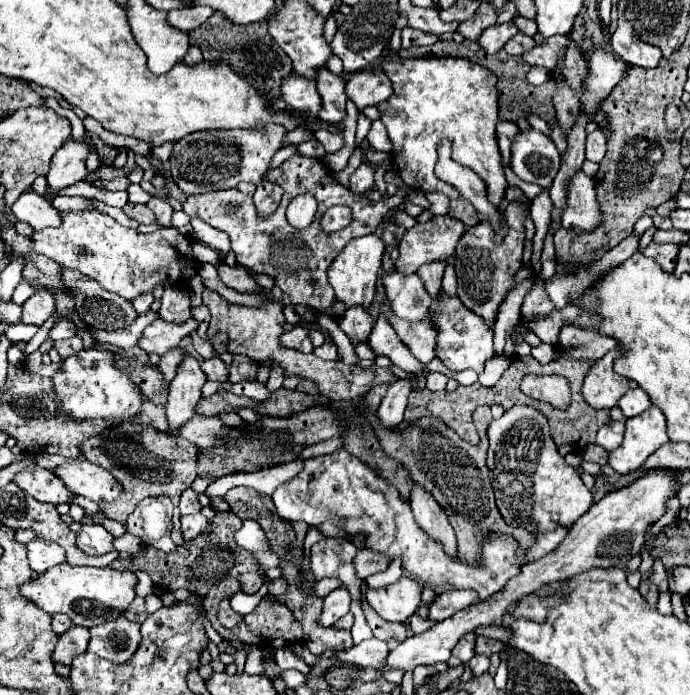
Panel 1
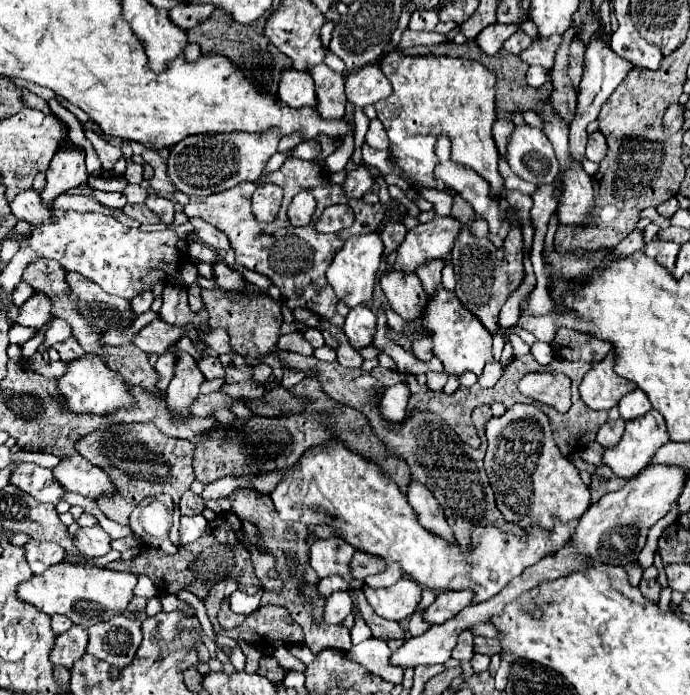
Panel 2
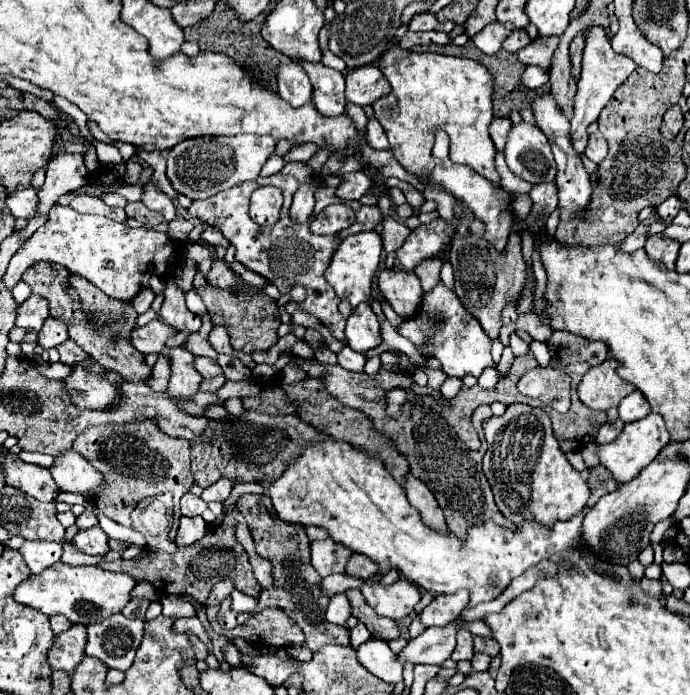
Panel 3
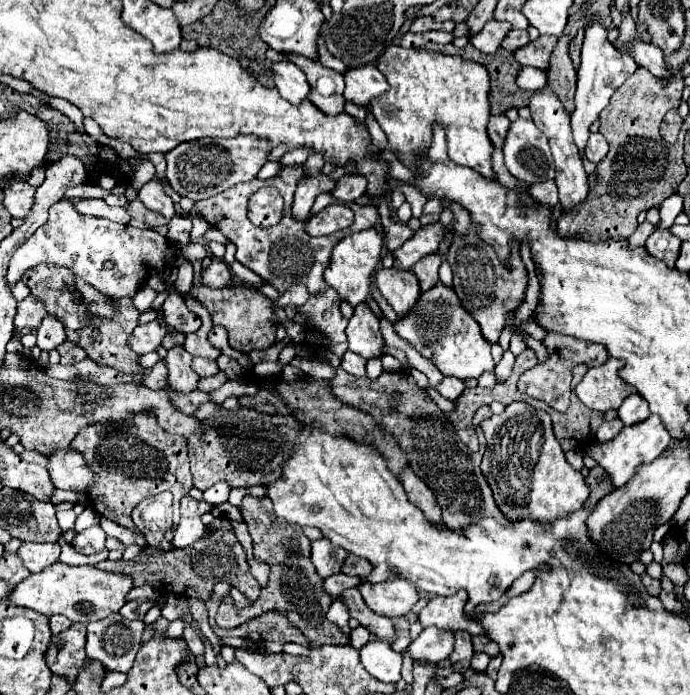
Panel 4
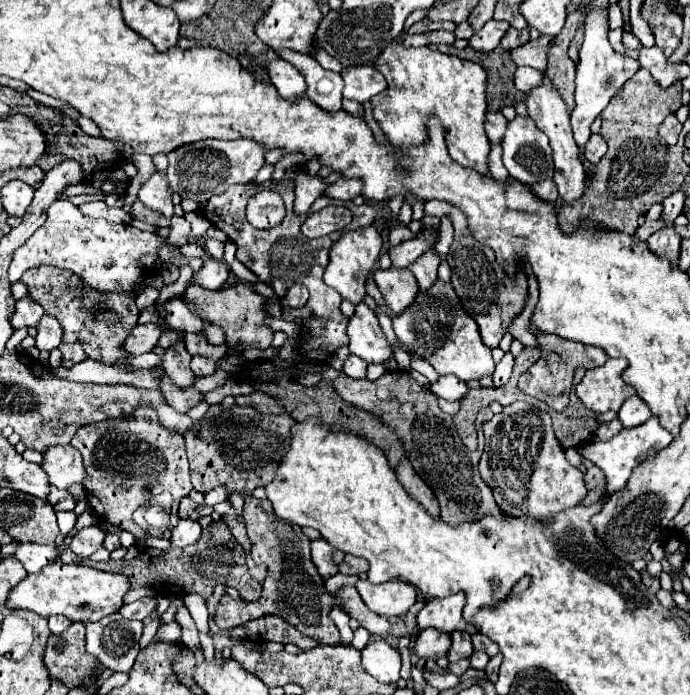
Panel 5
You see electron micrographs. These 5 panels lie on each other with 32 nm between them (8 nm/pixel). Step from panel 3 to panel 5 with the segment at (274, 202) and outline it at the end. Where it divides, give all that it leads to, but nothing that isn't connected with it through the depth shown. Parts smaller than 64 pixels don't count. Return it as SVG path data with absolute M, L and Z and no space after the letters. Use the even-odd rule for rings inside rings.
M260 190L250 198L248 220L256 228L274 228L286 216L284 202L274 190Z

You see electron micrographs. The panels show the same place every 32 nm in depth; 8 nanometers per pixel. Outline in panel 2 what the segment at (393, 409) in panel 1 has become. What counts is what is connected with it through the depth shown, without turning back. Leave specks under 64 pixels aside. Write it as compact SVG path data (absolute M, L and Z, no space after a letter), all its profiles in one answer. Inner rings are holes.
M406 382L402 384L396 384L396 386L390 386L380 404L382 404L382 416L390 422L400 422L406 414L406 404L408 404L408 398L410 398L410 388Z

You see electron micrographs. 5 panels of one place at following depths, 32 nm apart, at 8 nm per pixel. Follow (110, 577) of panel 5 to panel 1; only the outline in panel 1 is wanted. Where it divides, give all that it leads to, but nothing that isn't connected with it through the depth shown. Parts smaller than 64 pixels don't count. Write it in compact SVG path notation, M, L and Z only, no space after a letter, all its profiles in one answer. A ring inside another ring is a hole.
M64 562L64 564L52 566L50 570L46 570L46 574L40 574L36 580L22 584L20 594L22 594L22 598L34 602L38 608L42 608L48 614L66 614L66 616L70 616L70 620L74 624L92 628L96 624L116 620L118 616L122 616L124 610L130 606L130 602L136 598L136 592L134 592L136 584L138 584L138 578L132 572L120 572L120 570L112 570L112 568L70 566L68 562Z

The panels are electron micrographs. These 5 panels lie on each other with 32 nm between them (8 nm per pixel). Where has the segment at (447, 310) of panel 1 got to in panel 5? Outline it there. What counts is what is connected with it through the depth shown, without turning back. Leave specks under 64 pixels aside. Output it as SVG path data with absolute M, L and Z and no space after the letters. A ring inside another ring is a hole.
M436 280L436 284L426 290L418 292L414 302L402 312L392 318L392 328L398 338L398 344L434 366L434 370L444 374L454 374L460 380L480 380L484 376L492 376L494 360L492 350L482 344L478 334L476 322L462 310L458 302L458 294L454 292L452 284Z

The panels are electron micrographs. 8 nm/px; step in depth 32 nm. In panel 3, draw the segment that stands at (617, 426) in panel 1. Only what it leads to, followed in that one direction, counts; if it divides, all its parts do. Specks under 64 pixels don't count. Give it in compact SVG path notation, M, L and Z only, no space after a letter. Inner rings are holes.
M614 420L614 422L604 422L596 434L596 442L598 444L608 444L614 442L618 438L618 434L622 432L624 422L622 420Z

